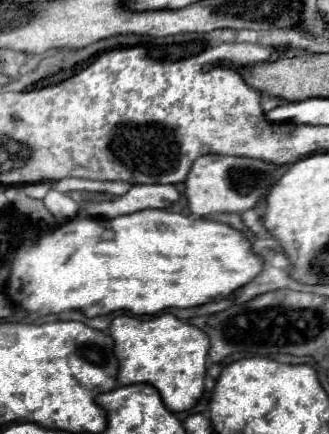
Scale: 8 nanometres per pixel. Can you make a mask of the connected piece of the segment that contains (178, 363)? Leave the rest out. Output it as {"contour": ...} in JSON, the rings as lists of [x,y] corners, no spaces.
{"contour":[[[163,313],[145,321],[119,315],[113,319],[109,333],[115,341],[113,351],[119,361],[119,385],[151,383],[161,393],[165,407],[173,413],[189,411],[197,403],[203,393],[203,379],[207,371],[205,361],[209,351],[209,339],[201,329],[179,321],[171,313]]]}

